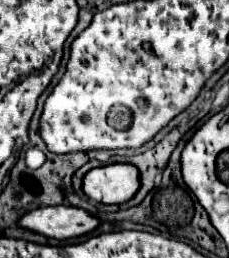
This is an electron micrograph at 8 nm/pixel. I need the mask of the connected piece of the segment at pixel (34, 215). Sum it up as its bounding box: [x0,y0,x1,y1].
[17,204,99,240]

